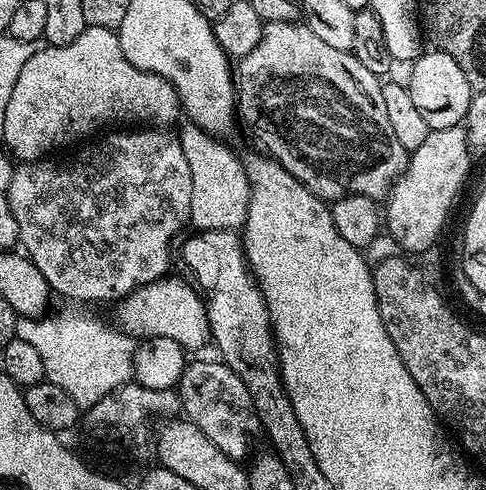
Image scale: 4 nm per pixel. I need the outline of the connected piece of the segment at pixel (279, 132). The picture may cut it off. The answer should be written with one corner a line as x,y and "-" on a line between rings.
267,21
262,26
260,43
256,43
256,47
252,47
252,51
248,51
248,55
244,55
237,62
236,107
240,112
241,120
242,117
246,120
247,127
258,136
259,143
267,149
263,150
273,160
281,163
301,185
312,190
316,197
321,197
327,203
333,203
338,200
340,195
347,193
382,199
389,194
394,182
406,170
408,151
404,147
400,147
400,142
397,141
396,135
392,131
392,123
388,123
388,110
384,108
384,95
382,94
383,82
378,81
378,77
374,72
375,70
371,66
360,63
360,59
356,59
351,50
340,50
324,43
306,23

